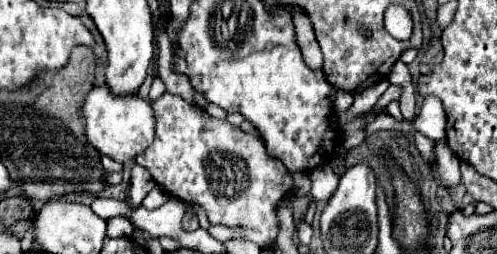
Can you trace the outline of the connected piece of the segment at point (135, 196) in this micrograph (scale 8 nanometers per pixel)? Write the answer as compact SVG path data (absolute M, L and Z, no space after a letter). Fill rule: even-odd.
M133 166L133 170L131 170L131 190L129 190L129 198L127 200L133 206L141 206L143 198L153 190L153 186L155 186L155 182L149 176L149 172L145 168L141 170L139 166Z

